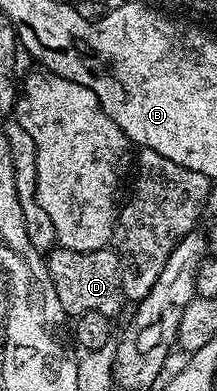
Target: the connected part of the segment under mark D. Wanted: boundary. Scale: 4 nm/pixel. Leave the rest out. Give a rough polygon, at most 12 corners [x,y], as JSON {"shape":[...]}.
{"shape":[[55,248],[47,271],[61,311],[115,316],[119,254]]}

